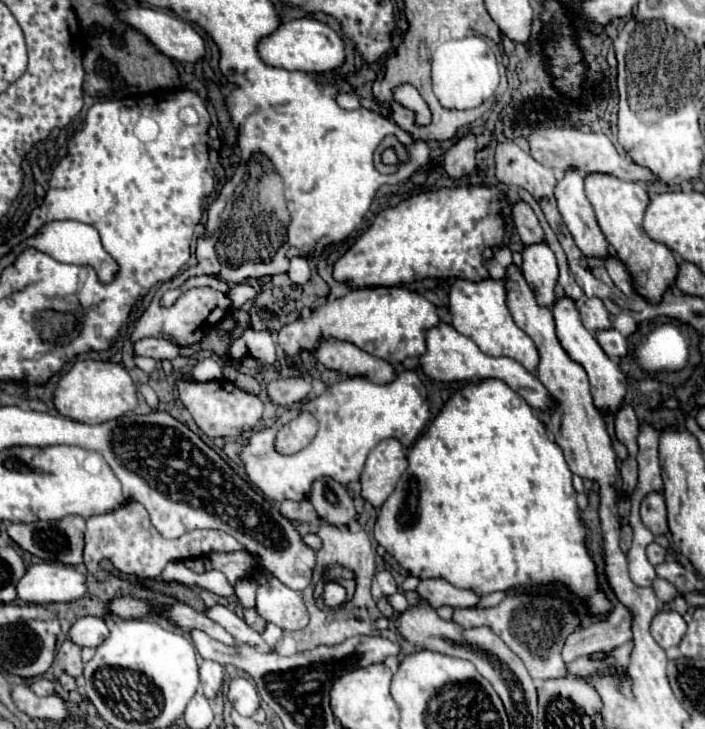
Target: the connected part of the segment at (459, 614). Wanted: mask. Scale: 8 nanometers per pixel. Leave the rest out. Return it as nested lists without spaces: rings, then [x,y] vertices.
[[[513,592],[495,608],[475,610],[475,608],[457,608],[453,620],[461,628],[489,626],[525,664],[531,678],[563,678],[567,676],[565,662],[561,660],[561,646],[567,634],[579,628],[577,614],[561,598],[551,598],[547,594],[525,594]]]

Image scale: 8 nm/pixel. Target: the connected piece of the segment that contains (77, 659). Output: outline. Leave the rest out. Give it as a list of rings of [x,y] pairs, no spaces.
[[[65,640],[57,652],[57,664],[73,678],[79,678],[83,672],[83,662],[81,662],[81,648],[73,644],[71,640]]]

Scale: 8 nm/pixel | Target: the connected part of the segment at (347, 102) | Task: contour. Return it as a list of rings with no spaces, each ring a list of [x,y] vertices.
[[[349,92],[349,94],[337,94],[337,104],[341,108],[347,108],[347,110],[355,110],[355,108],[361,106],[357,94],[353,94],[353,92]]]

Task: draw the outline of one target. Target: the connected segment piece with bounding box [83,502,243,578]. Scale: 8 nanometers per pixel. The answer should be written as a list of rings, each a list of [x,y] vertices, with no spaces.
[[[127,502],[111,514],[87,518],[83,558],[89,574],[95,572],[95,568],[103,558],[107,558],[123,574],[133,574],[139,578],[157,578],[163,572],[165,564],[171,560],[187,560],[205,556],[209,552],[237,552],[237,550],[243,550],[243,546],[233,536],[221,530],[191,530],[177,540],[167,540],[153,528],[147,510],[139,502]]]

